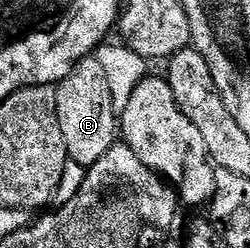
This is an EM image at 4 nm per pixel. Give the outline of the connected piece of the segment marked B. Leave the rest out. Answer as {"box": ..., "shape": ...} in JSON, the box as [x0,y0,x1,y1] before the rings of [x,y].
{"box":[58,55,120,167],"shape":[[[94,55],[79,61],[63,81],[59,81],[58,118],[64,131],[64,143],[71,162],[83,167],[103,160],[120,133],[120,117],[116,112],[108,77]]]}

